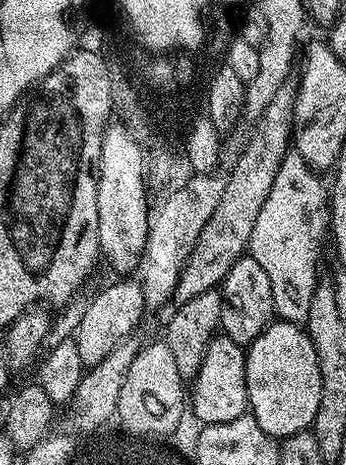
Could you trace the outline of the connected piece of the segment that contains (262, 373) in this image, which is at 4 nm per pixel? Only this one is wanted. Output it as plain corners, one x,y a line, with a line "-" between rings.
274,319
255,338
253,344
248,345
245,353
245,369
247,370
247,394
249,395
248,411
263,426
268,436
284,438
296,432
306,431
315,418
315,410
319,410
321,397
321,371
315,354
315,346
311,342
309,333
299,324
292,324
290,320

